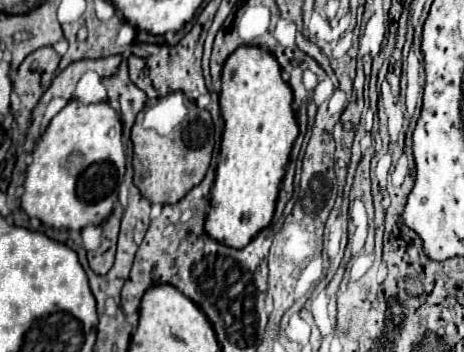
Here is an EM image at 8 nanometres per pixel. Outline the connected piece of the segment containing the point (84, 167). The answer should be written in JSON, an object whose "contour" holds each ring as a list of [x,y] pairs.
{"contour":[[[73,98],[51,120],[39,146],[33,150],[21,208],[29,218],[39,218],[51,228],[81,230],[89,224],[103,224],[113,210],[123,174],[125,150],[117,110],[109,102],[83,104]]]}

